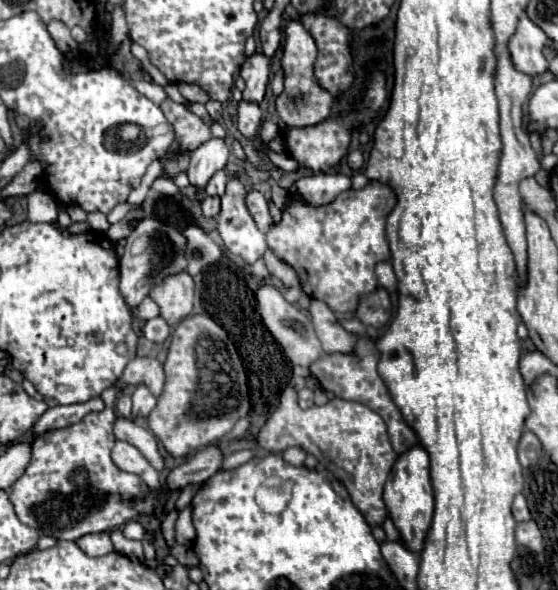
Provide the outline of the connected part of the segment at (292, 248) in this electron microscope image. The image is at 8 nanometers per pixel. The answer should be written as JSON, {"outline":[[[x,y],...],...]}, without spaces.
{"outline":[[[376,180],[368,182],[362,190],[350,188],[338,194],[334,202],[320,208],[310,208],[292,194],[288,208],[282,212],[280,224],[274,224],[266,234],[266,242],[298,272],[302,288],[308,296],[324,300],[334,312],[350,314],[356,310],[360,294],[376,290],[376,262],[390,260],[384,226],[394,204],[394,192]]]}

